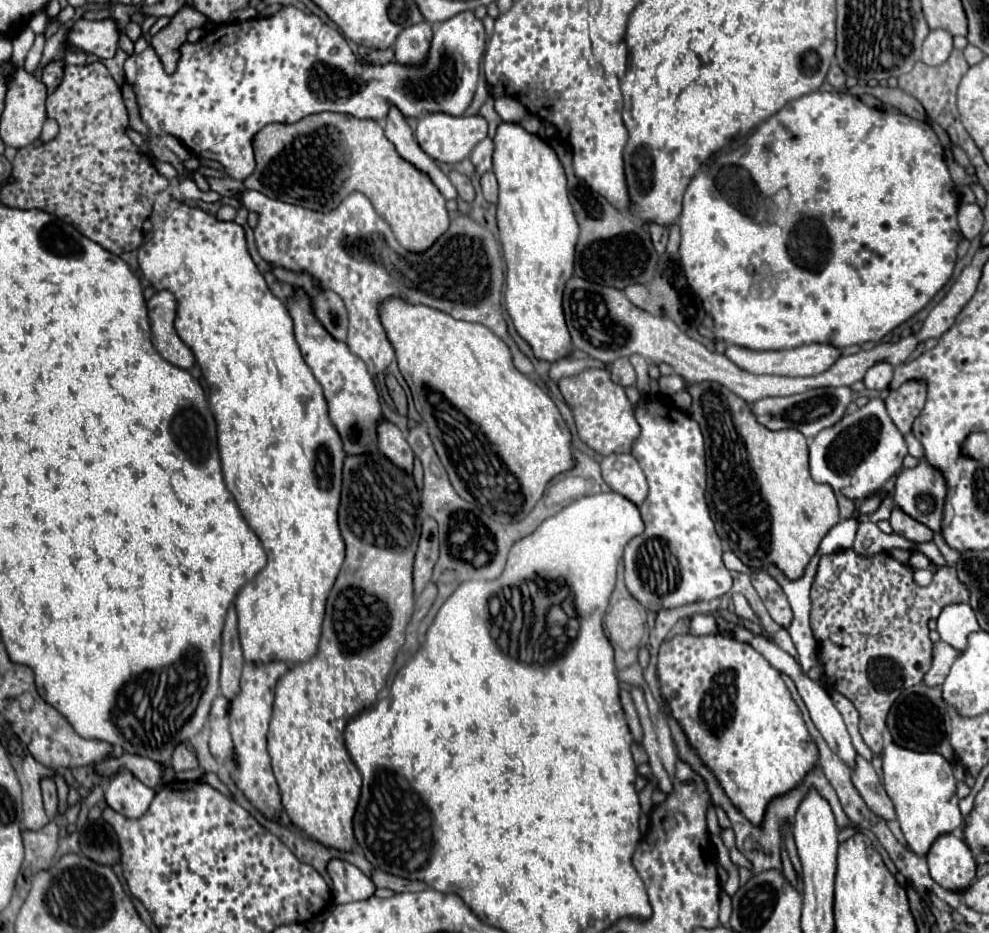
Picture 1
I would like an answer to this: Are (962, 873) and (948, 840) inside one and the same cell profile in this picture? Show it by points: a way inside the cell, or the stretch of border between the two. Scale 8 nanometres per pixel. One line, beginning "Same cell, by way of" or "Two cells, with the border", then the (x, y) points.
Same cell, by way of (965, 865)

